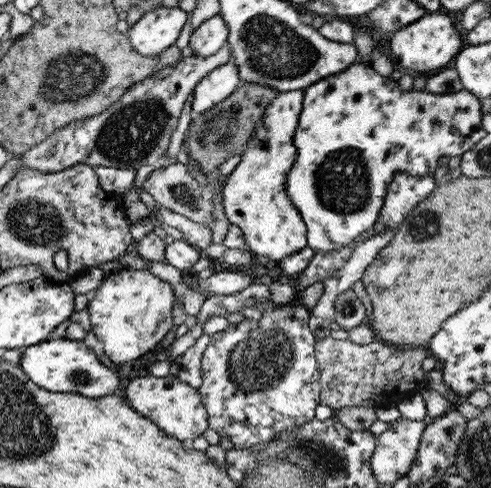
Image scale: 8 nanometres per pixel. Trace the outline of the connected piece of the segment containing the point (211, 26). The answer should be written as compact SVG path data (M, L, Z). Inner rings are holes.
M218 14L194 28L188 46L191 46L194 54L200 57L212 56L226 43L228 34L230 34L228 23Z

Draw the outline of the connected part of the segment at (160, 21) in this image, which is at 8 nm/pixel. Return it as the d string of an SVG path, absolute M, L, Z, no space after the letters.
M178 6L156 8L128 29L128 38L138 54L156 56L174 46L185 20L185 12Z

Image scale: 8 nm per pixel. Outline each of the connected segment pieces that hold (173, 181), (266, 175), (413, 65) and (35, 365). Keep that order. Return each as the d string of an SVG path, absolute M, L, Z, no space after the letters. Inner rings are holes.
M177 163L168 168L157 167L146 178L143 189L150 193L161 207L212 228L212 221L214 221L213 189L208 183L206 187L200 187L193 176L190 176L186 166Z
M304 89L293 90L279 93L266 106L265 116L254 130L247 151L241 154L241 162L223 186L225 215L232 225L242 230L249 251L254 257L266 257L279 264L308 247L306 223L286 193L286 175L297 154L293 137L303 100Z
M445 11L434 14L426 13L422 18L410 22L408 26L400 28L398 32L390 35L390 54L393 62L408 68L412 72L434 72L449 68L456 54L465 46L463 33L454 29L454 25Z
M64 337L24 347L20 367L28 375L28 378L44 389L52 392L77 392L87 398L101 398L113 394L120 386L120 377L104 365L92 348L83 340L70 340Z

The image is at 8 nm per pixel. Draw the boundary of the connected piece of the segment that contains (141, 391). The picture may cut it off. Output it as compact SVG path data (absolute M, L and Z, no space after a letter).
M146 375L134 378L125 389L131 408L158 425L168 436L191 443L209 427L209 414L202 403L198 389L182 382L178 376L156 377Z

